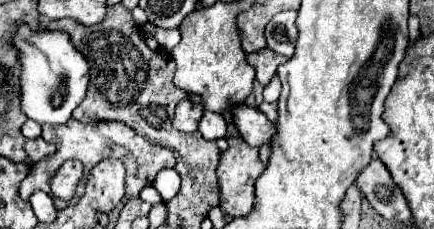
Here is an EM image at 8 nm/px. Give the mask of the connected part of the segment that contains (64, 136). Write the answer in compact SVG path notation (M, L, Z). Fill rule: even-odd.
M70 119L68 123L64 125L42 125L42 137L44 141L48 143L54 143L56 145L56 151L48 157L44 157L44 161L38 161L38 163L32 163L30 167L30 173L28 177L22 181L22 185L19 188L19 195L22 199L30 199L30 195L34 191L46 191L52 197L55 208L62 210L70 205L76 204L80 197L85 193L86 183L88 181L88 175L90 175L90 169L96 167L100 161L104 159L118 159L124 163L126 167L126 195L124 195L124 201L132 199L132 197L138 197L138 193L146 187L146 185L152 185L154 183L154 177L160 169L166 169L166 167L174 167L174 155L170 149L166 147L160 147L160 145L152 145L150 141L146 141L144 137L140 137L134 129L126 127L124 123L120 121L100 121L100 123L80 123L76 119ZM68 159L78 159L82 161L84 165L84 177L76 187L76 193L71 201L63 201L55 197L50 193L50 179L52 175L56 173L56 169L60 169L60 165Z

